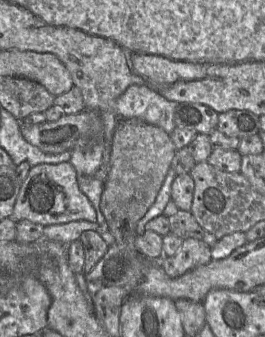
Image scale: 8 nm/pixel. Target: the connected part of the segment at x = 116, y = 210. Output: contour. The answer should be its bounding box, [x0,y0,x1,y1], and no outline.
[100,119,176,253]

